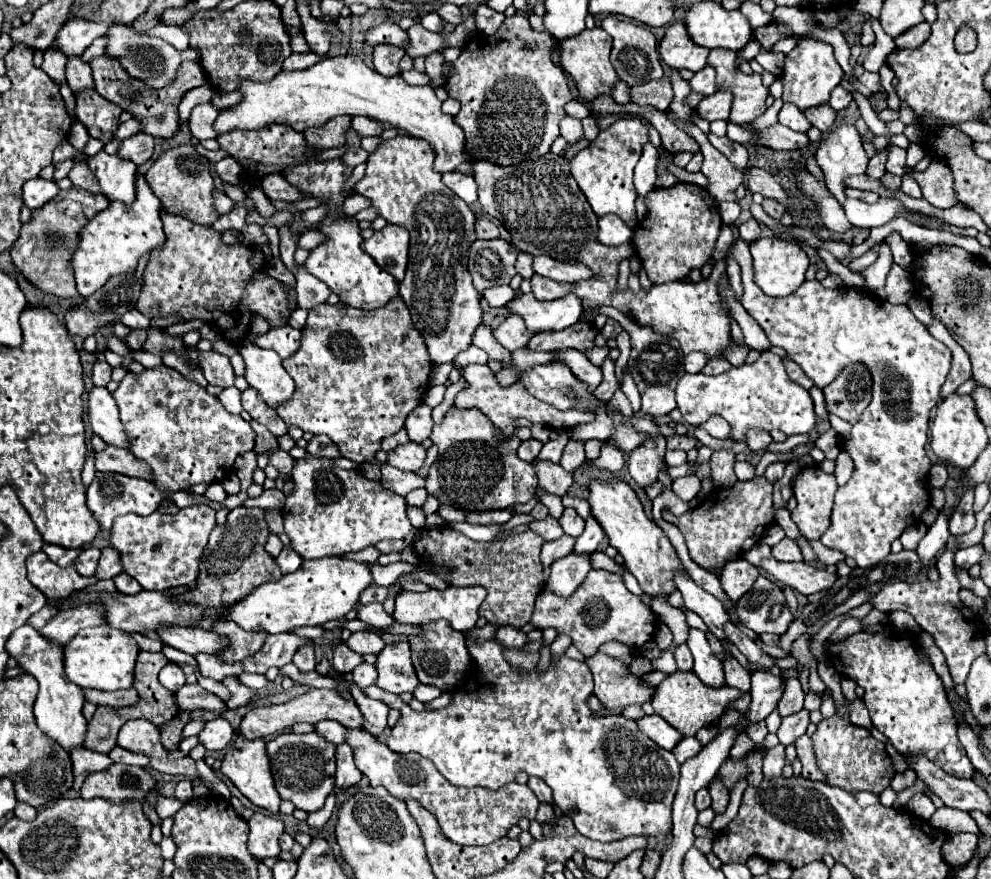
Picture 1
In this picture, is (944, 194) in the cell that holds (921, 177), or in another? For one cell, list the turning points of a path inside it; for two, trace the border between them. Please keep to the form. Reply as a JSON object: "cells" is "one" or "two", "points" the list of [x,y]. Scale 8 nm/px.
{"cells":"one","points":[[934,182]]}

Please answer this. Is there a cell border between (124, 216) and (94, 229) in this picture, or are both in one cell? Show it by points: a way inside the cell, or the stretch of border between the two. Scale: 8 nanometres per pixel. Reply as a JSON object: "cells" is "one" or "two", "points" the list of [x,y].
{"cells":"one","points":[[117,226],[95,230]]}

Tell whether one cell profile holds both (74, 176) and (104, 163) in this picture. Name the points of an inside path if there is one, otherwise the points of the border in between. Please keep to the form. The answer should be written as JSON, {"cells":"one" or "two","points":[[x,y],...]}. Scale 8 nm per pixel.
{"cells":"two","points":[[88,157],[87,166],[89,167],[89,170],[91,170],[91,172],[93,172],[93,174],[98,178],[99,184],[101,185],[104,195]]}

